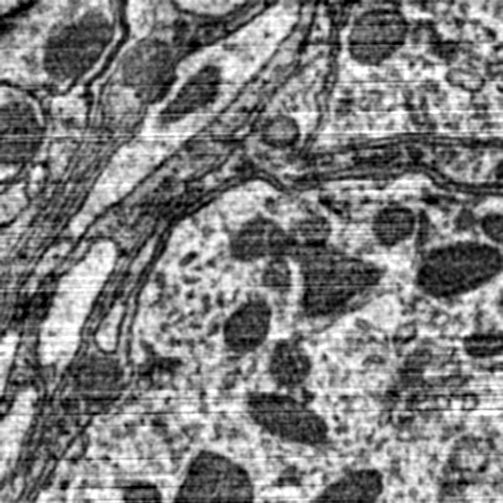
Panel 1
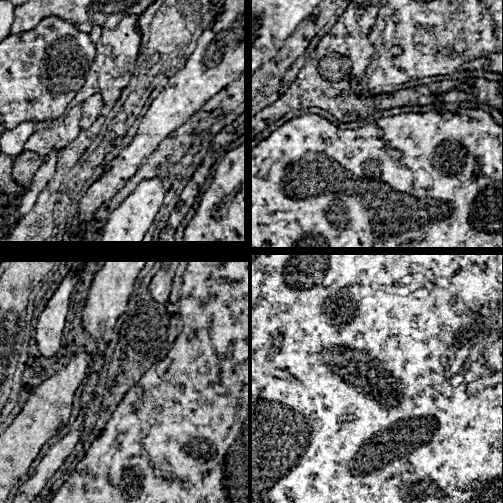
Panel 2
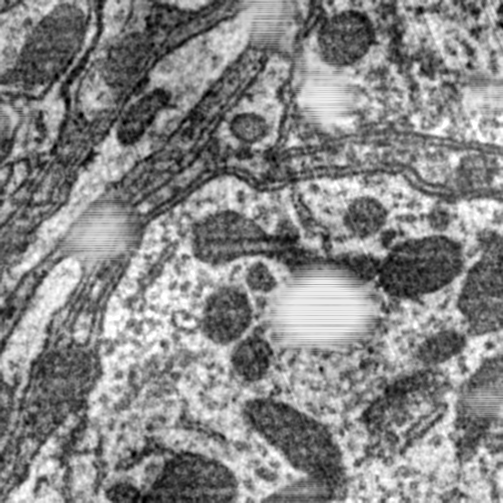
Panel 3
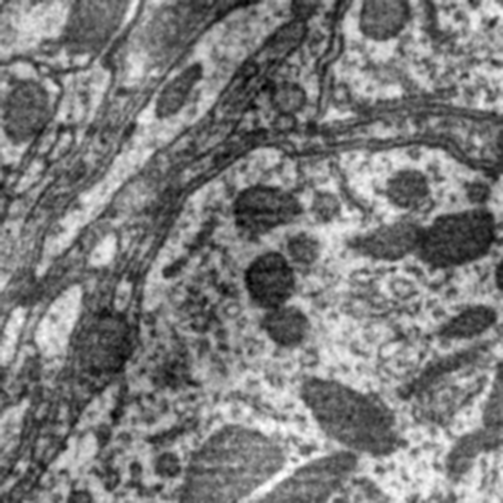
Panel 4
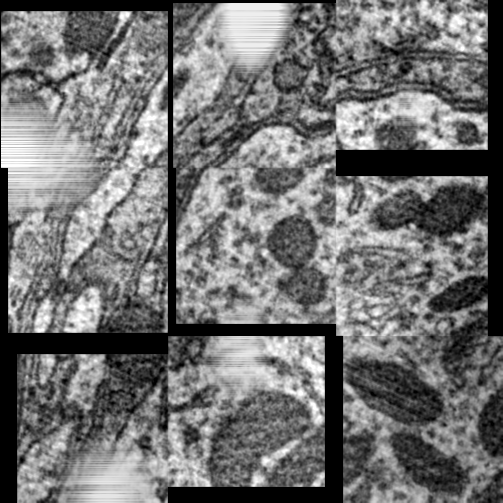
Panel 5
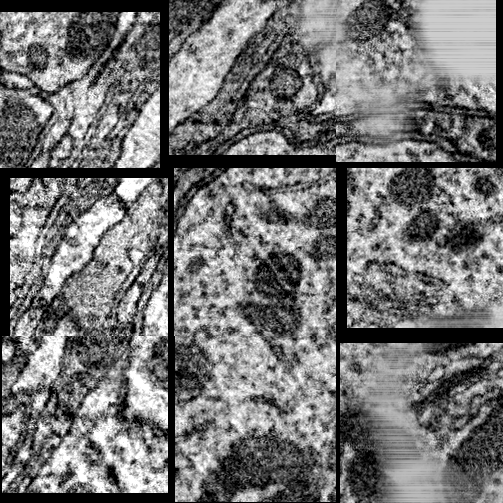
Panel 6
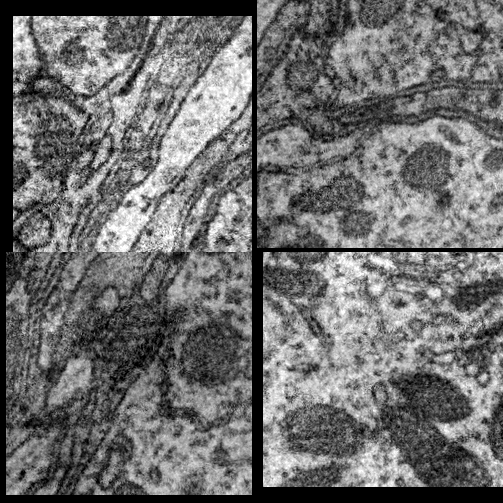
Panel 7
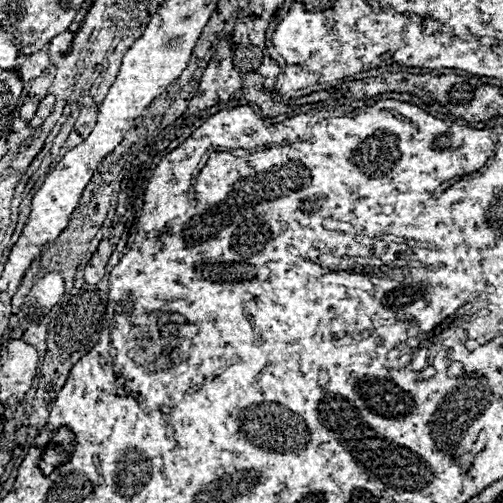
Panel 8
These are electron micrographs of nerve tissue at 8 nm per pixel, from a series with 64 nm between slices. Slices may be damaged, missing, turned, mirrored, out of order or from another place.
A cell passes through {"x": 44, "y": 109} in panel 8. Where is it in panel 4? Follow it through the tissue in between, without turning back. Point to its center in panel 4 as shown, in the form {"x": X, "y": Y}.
{"x": 65, "y": 139}

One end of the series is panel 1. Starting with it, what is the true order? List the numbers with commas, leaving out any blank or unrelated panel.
1, 2, 3, 4, 5, 6, 7, 8

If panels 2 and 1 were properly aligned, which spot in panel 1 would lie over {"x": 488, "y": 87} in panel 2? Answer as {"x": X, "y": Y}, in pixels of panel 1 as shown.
{"x": 432, "y": 152}

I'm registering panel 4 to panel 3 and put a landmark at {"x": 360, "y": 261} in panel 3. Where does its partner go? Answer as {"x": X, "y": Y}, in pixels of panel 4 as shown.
{"x": 400, "y": 232}

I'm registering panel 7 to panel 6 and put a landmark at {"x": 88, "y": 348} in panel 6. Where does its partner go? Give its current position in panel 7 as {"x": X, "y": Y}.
{"x": 124, "y": 346}

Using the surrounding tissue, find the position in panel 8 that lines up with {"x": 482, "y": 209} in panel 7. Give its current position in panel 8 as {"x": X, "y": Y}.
{"x": 429, "y": 192}

